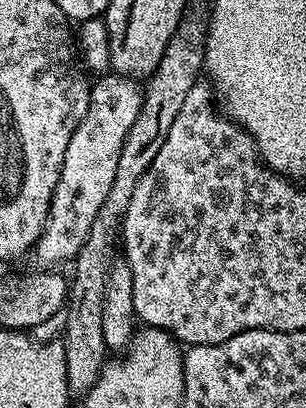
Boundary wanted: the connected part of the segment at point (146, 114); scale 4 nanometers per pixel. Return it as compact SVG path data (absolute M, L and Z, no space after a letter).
M182 17L172 40L168 40L168 48L164 48L160 64L145 83L142 108L136 118L136 124L132 124L122 145L112 188L108 191L104 204L100 204L96 220L92 220L92 228L80 252L72 259L74 279L71 277L68 282L67 322L60 338L68 364L68 388L71 392L85 392L92 389L108 361L102 317L106 276L114 258L112 248L119 239L122 219L126 217L130 197L132 192L136 192L136 184L140 184L140 176L144 176L152 160L156 160L161 146L164 145L164 136L168 136L168 128L172 128L172 120L180 116L184 96L188 96L188 92L199 81L198 73L201 75L204 70L203 50L208 26L203 19L201 22L198 18L190 17Z

